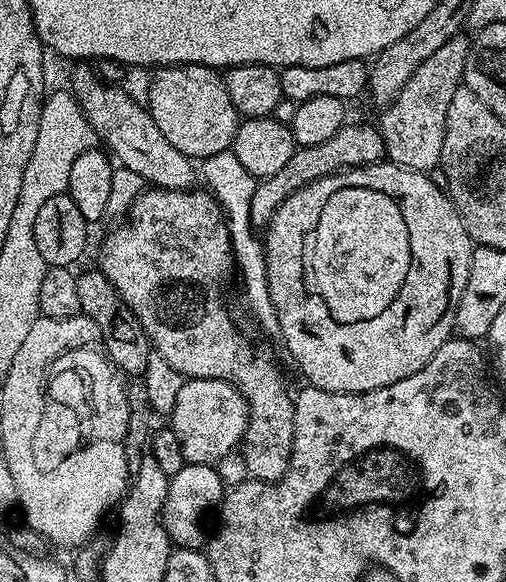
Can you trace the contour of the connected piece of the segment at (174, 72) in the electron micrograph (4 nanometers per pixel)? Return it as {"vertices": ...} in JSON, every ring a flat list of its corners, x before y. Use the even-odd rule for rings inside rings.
{"vertices":[[169,65,158,70,147,89,145,104,153,123,177,151,190,159,226,153,235,142,241,118,225,91,220,70,207,65]]}

